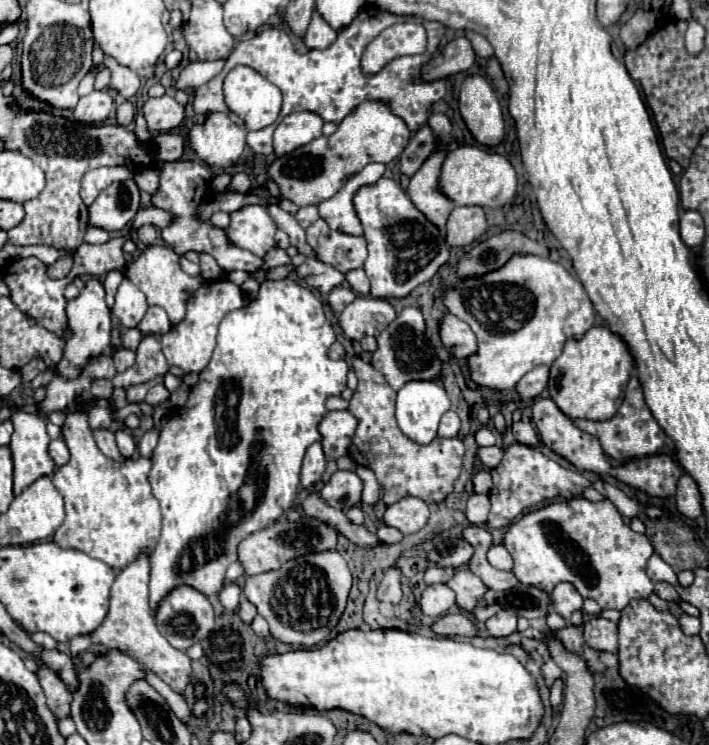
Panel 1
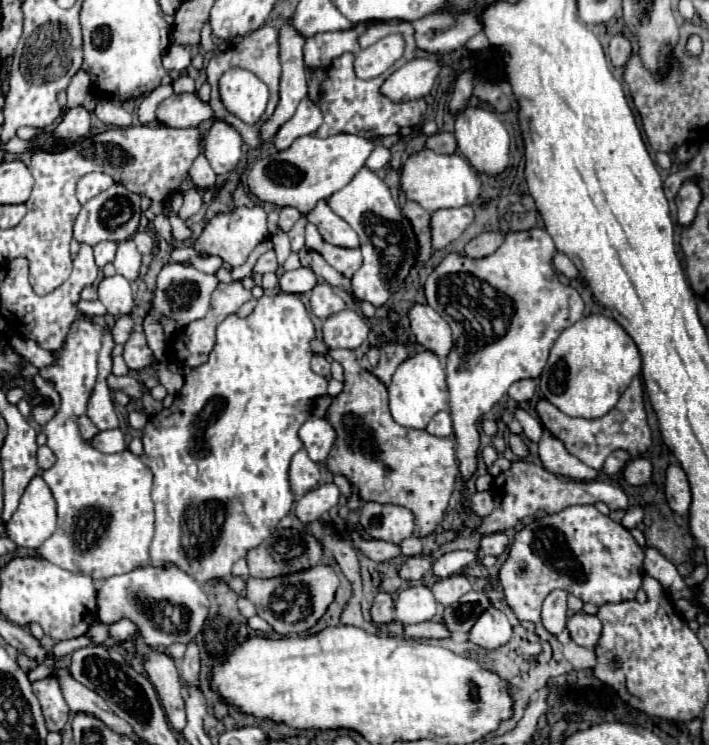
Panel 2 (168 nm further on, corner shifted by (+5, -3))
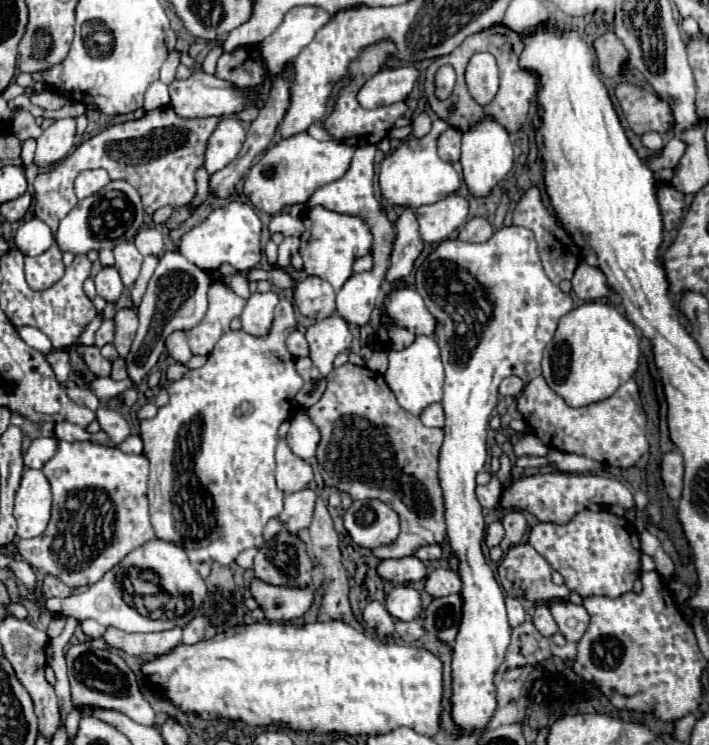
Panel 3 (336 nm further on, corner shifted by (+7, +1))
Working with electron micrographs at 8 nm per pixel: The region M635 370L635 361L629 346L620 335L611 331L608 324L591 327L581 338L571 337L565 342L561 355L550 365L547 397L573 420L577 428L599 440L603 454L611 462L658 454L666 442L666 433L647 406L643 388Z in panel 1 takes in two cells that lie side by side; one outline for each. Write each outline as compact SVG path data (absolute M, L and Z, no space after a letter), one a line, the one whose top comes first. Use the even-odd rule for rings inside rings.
M608 324L593 326L581 338L571 337L552 365L546 395L572 420L611 419L623 403L626 385L636 370L634 357L620 335Z
M635 371L630 375L630 379L626 385L623 403L621 403L619 410L611 419L606 419L606 421L577 419L573 420L573 424L581 429L581 431L590 433L590 435L598 439L603 454L611 462L658 454L667 438L663 428L659 426L659 422L653 417L651 409L647 406L641 382Z

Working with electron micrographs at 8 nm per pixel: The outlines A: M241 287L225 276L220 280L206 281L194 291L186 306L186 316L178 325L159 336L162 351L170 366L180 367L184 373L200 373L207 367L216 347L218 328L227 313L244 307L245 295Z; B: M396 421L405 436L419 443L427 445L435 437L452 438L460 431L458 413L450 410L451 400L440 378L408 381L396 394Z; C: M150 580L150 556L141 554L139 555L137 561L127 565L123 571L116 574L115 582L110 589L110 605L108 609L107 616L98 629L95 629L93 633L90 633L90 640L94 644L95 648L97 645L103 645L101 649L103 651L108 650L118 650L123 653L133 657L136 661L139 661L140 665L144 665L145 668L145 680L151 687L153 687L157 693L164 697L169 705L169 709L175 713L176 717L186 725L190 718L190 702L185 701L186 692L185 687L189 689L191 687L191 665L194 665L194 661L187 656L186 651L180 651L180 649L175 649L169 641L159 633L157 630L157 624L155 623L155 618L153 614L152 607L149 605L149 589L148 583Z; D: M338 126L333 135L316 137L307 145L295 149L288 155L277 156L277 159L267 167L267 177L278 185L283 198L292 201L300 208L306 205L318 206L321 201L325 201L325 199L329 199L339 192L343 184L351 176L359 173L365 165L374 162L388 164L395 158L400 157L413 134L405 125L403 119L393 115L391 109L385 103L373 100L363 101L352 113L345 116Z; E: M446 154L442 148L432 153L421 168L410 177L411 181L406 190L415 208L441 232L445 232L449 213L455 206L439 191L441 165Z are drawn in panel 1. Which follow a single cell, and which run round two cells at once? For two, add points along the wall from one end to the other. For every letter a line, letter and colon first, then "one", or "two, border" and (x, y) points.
A: one
B: two, border (450, 410), (439, 419), (436, 432), (438, 435)
C: two, border (145, 669), (150, 669), (175, 692), (184, 696)
D: one
E: one

